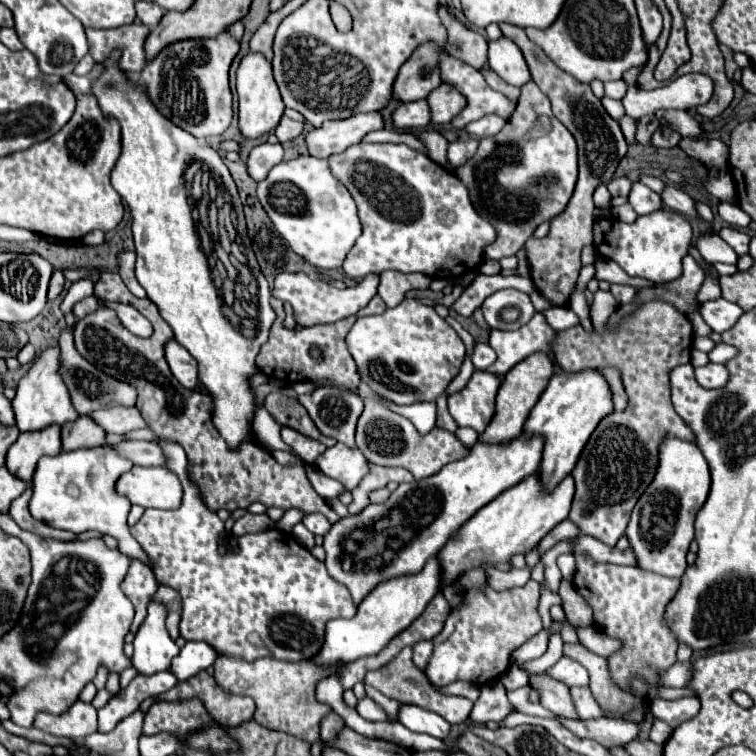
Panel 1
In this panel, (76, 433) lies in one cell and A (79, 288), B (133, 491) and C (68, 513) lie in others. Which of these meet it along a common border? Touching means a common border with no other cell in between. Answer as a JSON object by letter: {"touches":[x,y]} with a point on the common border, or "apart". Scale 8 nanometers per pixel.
{"A":"apart","B":"apart","C":{"touches":[83,448]}}

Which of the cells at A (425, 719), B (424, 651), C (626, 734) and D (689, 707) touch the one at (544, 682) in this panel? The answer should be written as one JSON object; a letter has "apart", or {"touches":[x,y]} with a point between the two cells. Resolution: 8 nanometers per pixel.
{"A":"apart","B":"apart","C":{"touches":[567,717]},"D":"apart"}

